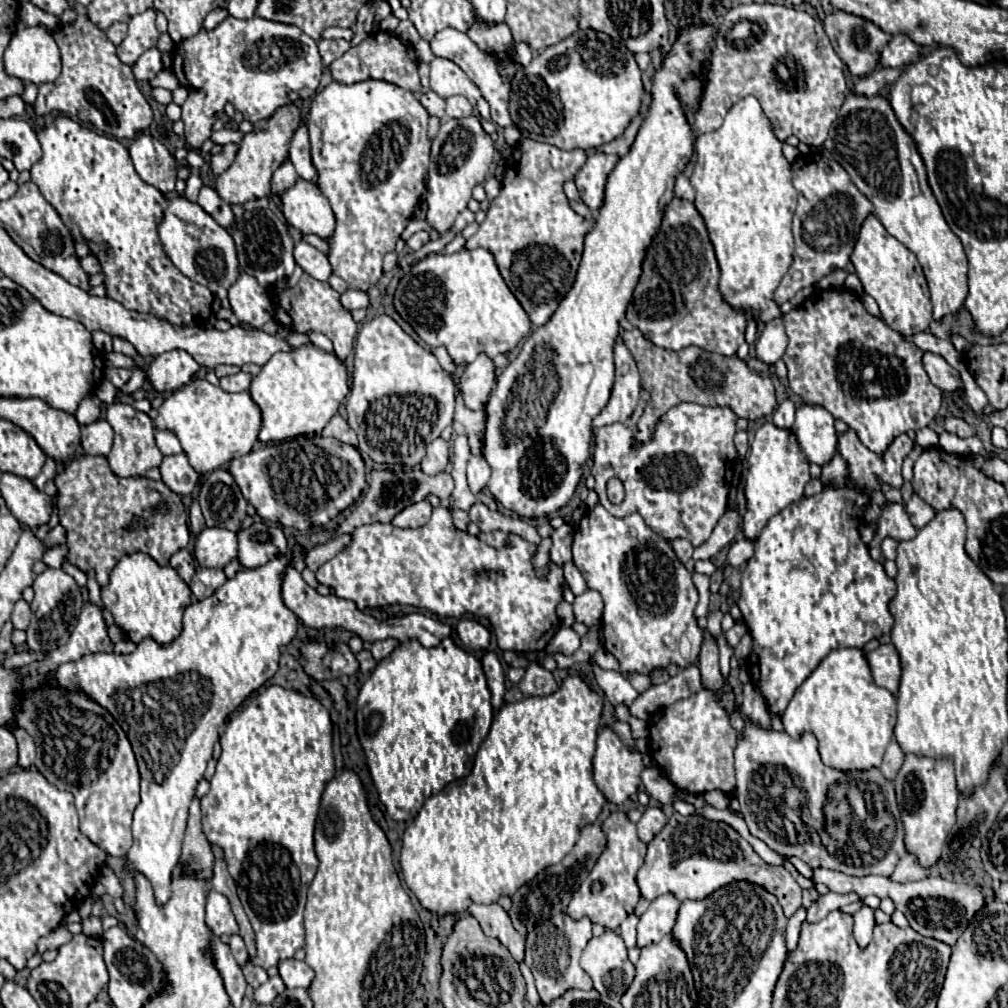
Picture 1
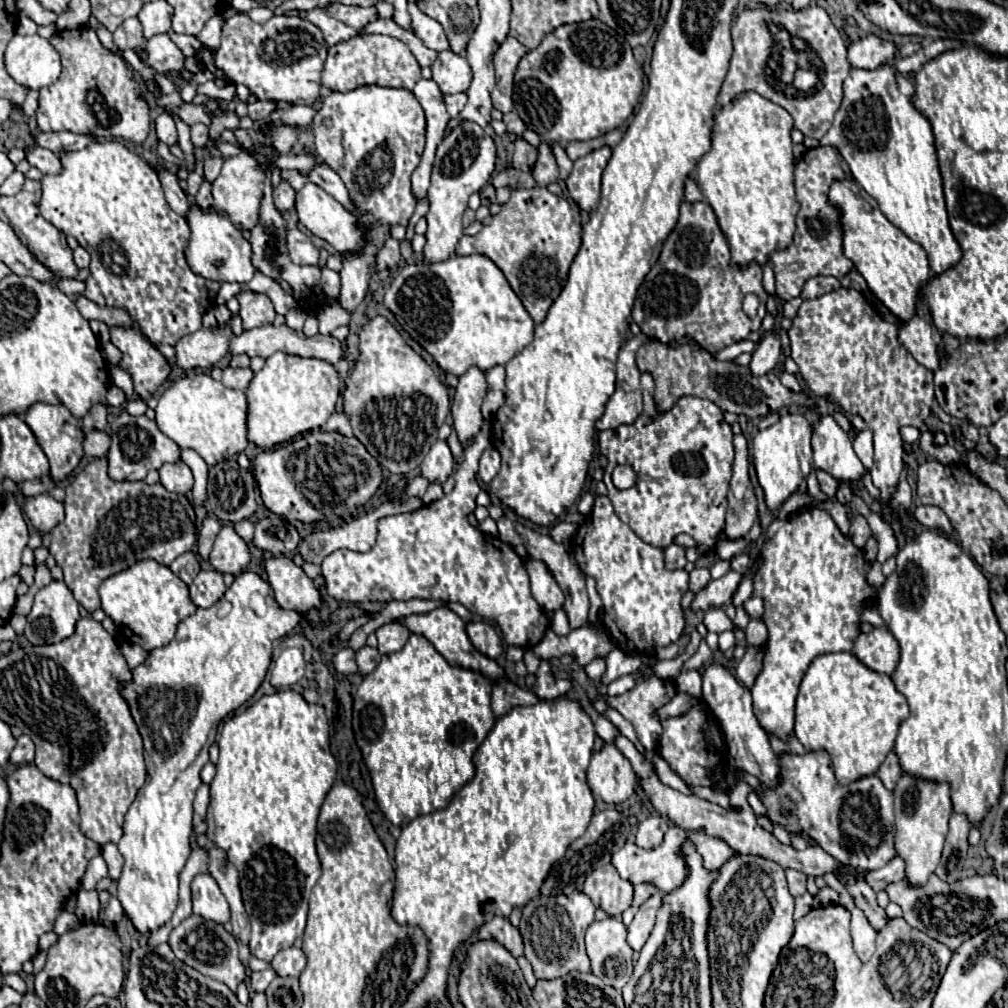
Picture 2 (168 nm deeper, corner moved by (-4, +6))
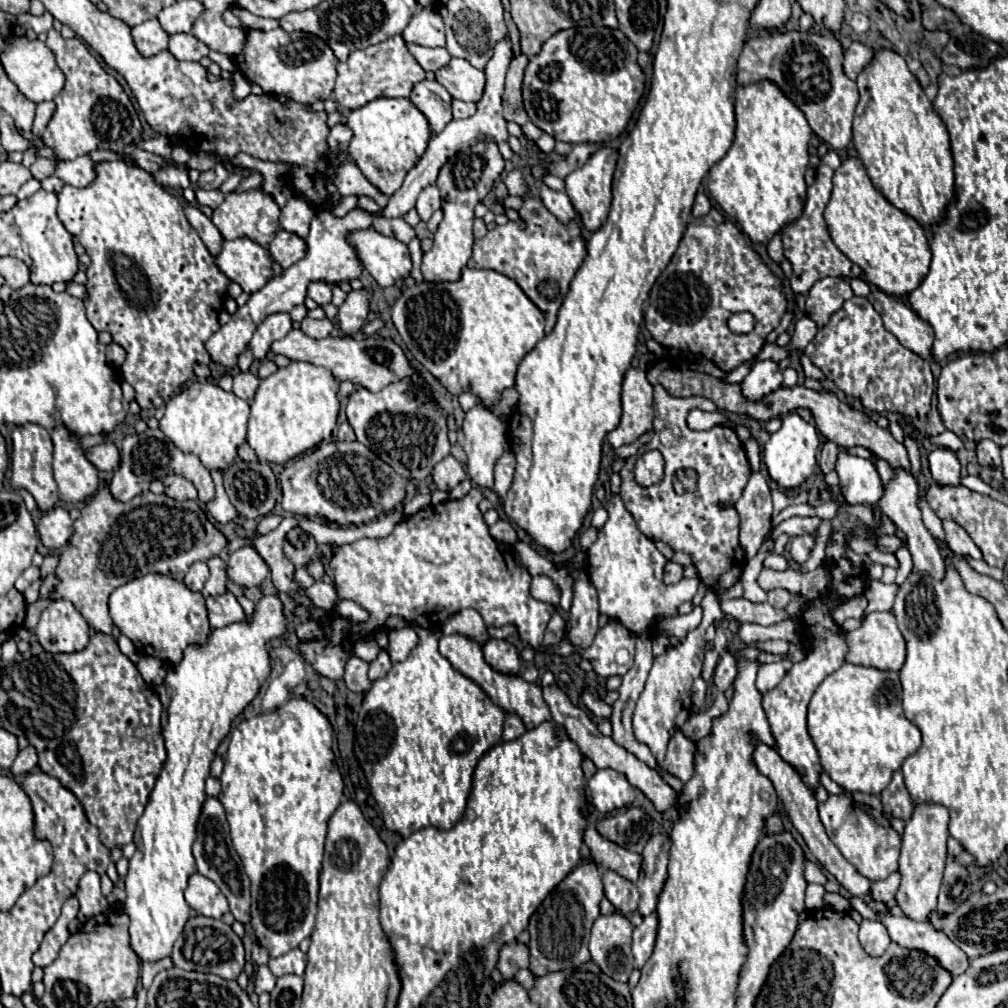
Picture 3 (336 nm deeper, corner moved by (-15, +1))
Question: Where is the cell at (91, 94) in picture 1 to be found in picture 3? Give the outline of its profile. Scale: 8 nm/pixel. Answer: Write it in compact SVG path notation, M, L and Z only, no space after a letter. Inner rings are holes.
M54 28L48 32L46 44L66 74L66 84L54 98L56 112L42 134L44 144L56 150L56 158L74 160L96 148L118 152L124 144L138 144L142 140L142 124L128 94L118 80L104 70L88 46L80 38L64 40Z

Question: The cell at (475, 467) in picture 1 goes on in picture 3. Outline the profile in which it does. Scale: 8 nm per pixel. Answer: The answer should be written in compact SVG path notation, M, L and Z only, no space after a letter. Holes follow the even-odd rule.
M506 450L506 452L498 458L498 462L496 462L496 466L494 466L494 492L496 492L500 498L504 498L504 494L508 492L508 488L510 488L510 484L512 484L514 466L516 466L516 458L514 458L514 454L512 454L510 450Z

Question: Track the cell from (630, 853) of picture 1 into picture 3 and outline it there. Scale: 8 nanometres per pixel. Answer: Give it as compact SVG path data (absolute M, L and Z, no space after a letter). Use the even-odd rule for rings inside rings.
M604 870L602 872L602 884L604 884L604 894L606 898L614 904L614 908L620 914L630 914L638 908L640 902L640 892L636 884L628 882L614 870Z

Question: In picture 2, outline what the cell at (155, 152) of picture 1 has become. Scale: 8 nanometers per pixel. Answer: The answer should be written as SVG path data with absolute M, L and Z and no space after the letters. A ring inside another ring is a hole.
M163 169L163 171L159 171L159 179L161 179L161 185L163 185L163 189L165 189L165 197L167 197L169 207L171 207L175 213L187 217L189 207L191 207L191 201L187 199L185 191L179 187L177 177L175 177L173 173L169 173L167 169Z

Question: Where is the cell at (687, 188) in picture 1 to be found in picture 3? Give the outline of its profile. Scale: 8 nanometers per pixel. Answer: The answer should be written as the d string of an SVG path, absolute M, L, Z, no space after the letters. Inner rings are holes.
M698 192L696 194L696 200L694 200L694 208L692 208L692 214L694 216L706 216L710 212L710 200L704 192Z

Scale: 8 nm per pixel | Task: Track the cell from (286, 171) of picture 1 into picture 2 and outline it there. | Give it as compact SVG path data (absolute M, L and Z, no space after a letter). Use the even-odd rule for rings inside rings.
M281 181L281 185L277 189L273 189L273 205L275 205L275 209L279 213L293 209L293 205L295 205L295 189L287 181Z

